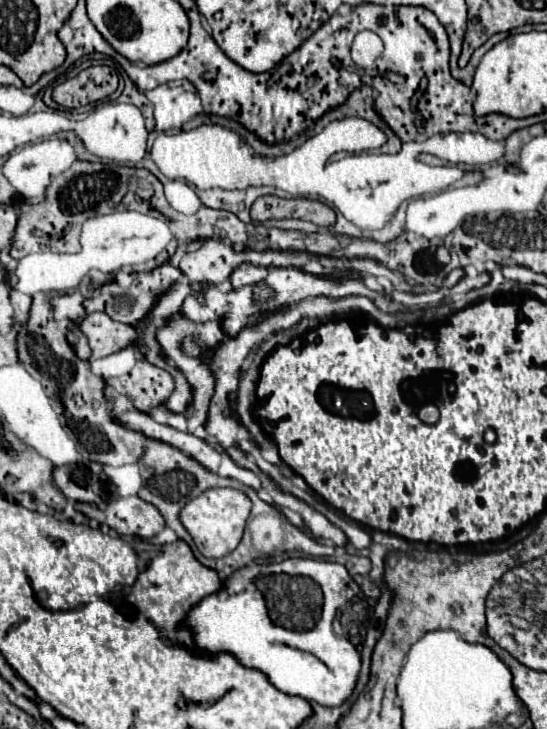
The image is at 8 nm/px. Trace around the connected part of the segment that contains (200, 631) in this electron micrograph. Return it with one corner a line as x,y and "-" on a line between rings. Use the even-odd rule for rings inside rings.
285,559
281,563
255,563
251,567
245,567
241,569
239,573
235,573
231,579
225,579
225,585
221,591
213,593
213,595
207,595
199,605
195,605
191,611
189,611
189,617
187,617
187,625
193,629
193,637
195,637
195,643
199,649
205,649
209,653
231,653
239,659
239,663
243,663
245,667
253,667
253,669
259,669
263,671
271,685
279,691
283,691
285,695
297,695
297,697
303,697
307,701
315,701
319,705
327,705
327,707
337,707
341,703
345,703
353,689
355,689
355,683
357,683
357,677
359,677
359,671
361,671
361,653
345,639
345,637
337,637
333,633
333,619
337,615
337,609
341,605
345,605
349,599
353,599
355,595
359,593
359,587
357,583
351,579
351,575
347,573
347,569
339,563
333,563
333,561
323,561
323,559
-
313,653
321,653
321,659
317,659

